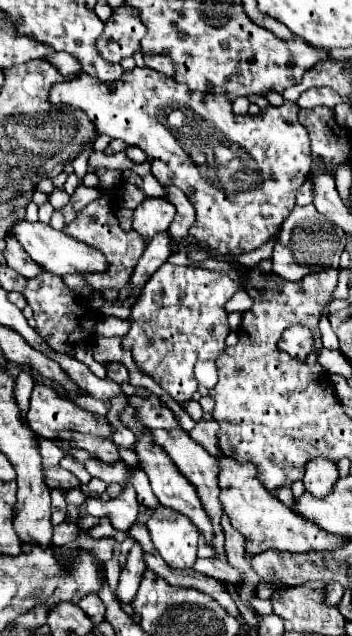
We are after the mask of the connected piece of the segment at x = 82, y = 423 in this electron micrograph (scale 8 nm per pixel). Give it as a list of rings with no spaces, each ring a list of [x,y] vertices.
[[[42,382],[34,384],[32,398],[30,398],[30,410],[28,410],[26,418],[28,418],[28,426],[36,434],[40,434],[42,438],[50,438],[50,440],[54,440],[56,434],[62,432],[62,430],[78,430],[82,434],[94,434],[94,436],[100,436],[100,438],[110,438],[112,436],[112,428],[110,428],[106,418],[98,418],[98,416],[82,410],[72,400],[64,400],[60,396],[60,392],[56,392],[54,388],[50,388]]]

